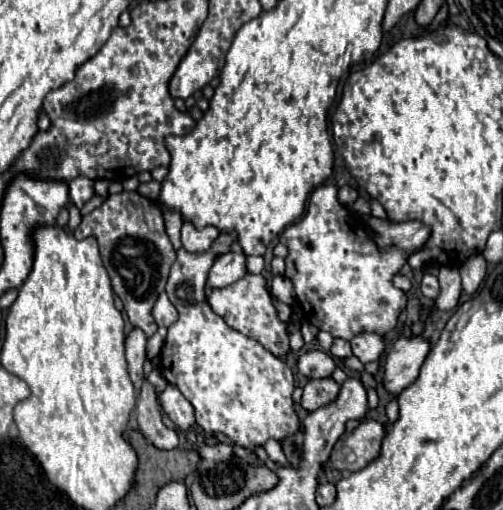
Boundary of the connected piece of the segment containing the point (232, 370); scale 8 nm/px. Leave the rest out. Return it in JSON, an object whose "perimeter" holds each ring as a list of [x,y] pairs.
{"perimeter":[[[220,234],[212,248],[204,254],[190,254],[184,248],[178,250],[178,258],[172,264],[170,278],[166,284],[166,294],[174,308],[178,310],[178,320],[168,328],[166,342],[160,352],[160,374],[176,386],[184,398],[194,406],[196,412],[196,424],[210,432],[210,434],[224,434],[228,436],[234,444],[254,448],[258,444],[266,444],[270,438],[274,440],[284,440],[290,434],[294,434],[300,428],[298,416],[294,412],[294,402],[292,402],[292,392],[294,392],[294,376],[292,370],[278,360],[274,354],[264,350],[256,340],[236,332],[230,328],[206,302],[206,280],[208,280],[208,270],[212,268],[214,260],[230,250],[230,244],[234,242],[234,234]]]}

